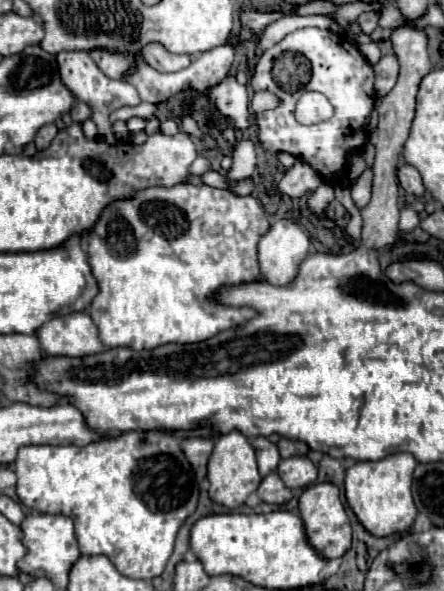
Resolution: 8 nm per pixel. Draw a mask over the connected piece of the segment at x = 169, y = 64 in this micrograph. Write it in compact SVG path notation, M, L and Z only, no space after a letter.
M150 45L150 49L146 49L144 53L144 61L160 73L176 73L192 63L190 55L168 53L166 49L162 49L162 45Z

